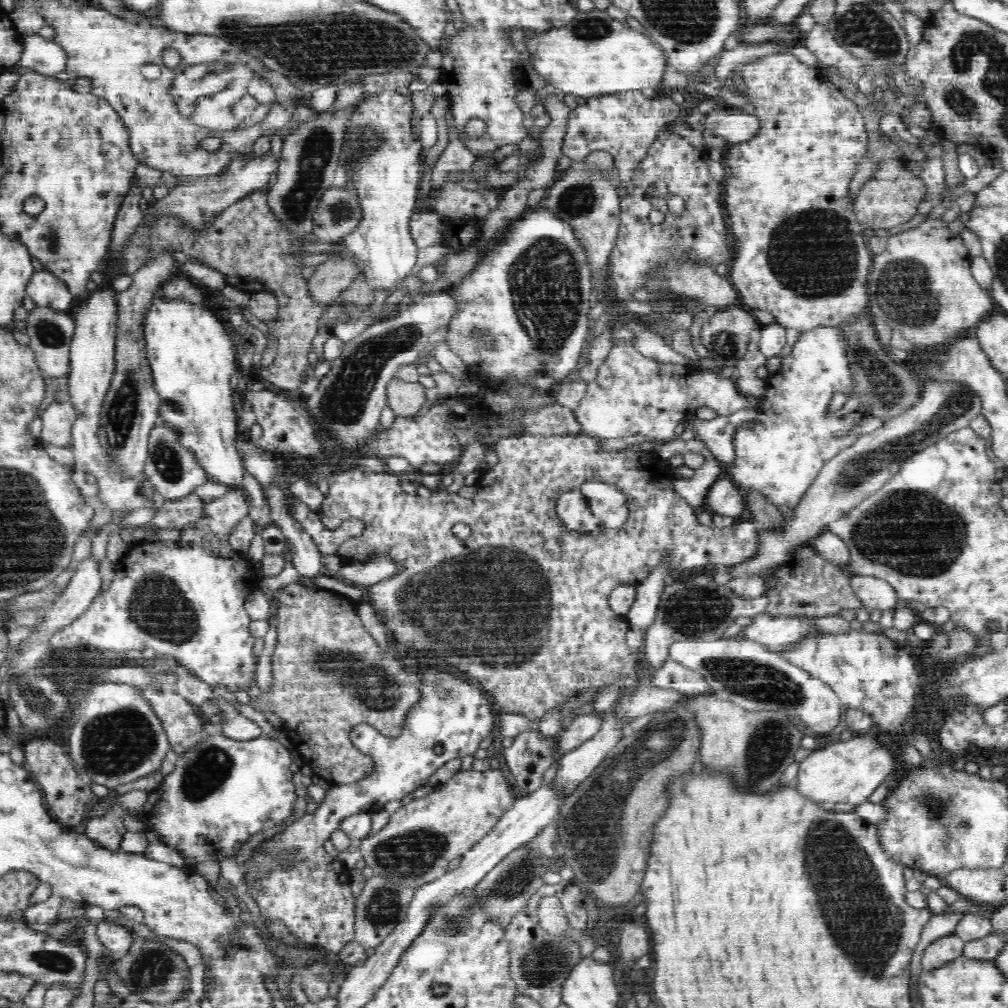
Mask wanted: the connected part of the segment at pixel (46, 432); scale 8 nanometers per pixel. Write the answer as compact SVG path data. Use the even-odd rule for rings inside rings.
M53 402L41 411L40 439L45 444L69 447L72 440L72 426L76 420L74 406L70 402Z

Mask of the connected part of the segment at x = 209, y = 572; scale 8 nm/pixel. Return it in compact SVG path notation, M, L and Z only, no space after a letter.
M243 488L230 490L222 498L204 504L200 520L180 528L181 536L172 542L134 542L120 565L106 592L99 594L87 612L84 612L50 634L50 646L78 646L90 644L96 650L144 650L152 648L156 654L169 656L180 662L194 676L210 685L222 684L232 693L238 686L248 686L254 676L252 646L254 637L250 634L251 618L245 610L247 597L259 588L259 581L250 567L249 559L230 547L229 536L239 522L248 515L250 500Z

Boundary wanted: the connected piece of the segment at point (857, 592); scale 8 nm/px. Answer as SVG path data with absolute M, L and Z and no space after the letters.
M852 574L850 584L854 595L868 609L895 609L899 600L893 585L875 576Z

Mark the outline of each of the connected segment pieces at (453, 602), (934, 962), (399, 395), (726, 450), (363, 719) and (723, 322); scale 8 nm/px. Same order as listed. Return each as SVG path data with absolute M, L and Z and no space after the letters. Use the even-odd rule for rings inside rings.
M524 433L523 435L504 437L489 447L494 450L494 456L498 457L498 463L490 464L487 468L478 468L476 474L470 479L475 489L475 496L470 499L460 497L458 494L446 493L441 488L433 490L432 496L428 499L416 498L416 496L400 490L400 476L393 473L386 475L384 473L366 472L362 469L340 470L327 478L330 489L326 492L322 506L316 513L323 526L330 531L346 526L352 518L358 518L366 525L362 535L351 537L338 546L338 556L342 560L370 563L376 559L394 559L394 563L398 563L398 572L390 580L382 580L372 584L372 586L362 587L365 596L361 601L365 598L370 600L374 612L378 613L378 620L382 620L382 624L386 624L388 636L394 636L395 642L398 640L398 646L402 644L400 650L403 653L407 652L407 654L417 657L422 664L434 665L436 668L444 668L448 672L454 672L454 675L462 677L466 680L466 683L475 687L480 687L480 684L476 684L474 678L470 680L468 676L462 676L456 668L450 668L442 660L432 660L432 658L420 656L420 654L416 654L416 650L424 652L434 644L434 646L440 646L442 650L446 650L448 654L468 658L472 661L480 661L486 666L492 666L492 668L496 668L494 672L498 672L496 674L498 684L494 684L494 680L484 680L482 684L486 686L486 690L482 688L482 694L486 695L486 699L490 699L490 703L494 704L494 711L498 713L498 716L502 713L519 714L528 717L531 721L538 722L552 709L558 708L562 712L561 730L564 730L570 726L570 723L576 717L589 715L581 714L581 712L585 711L590 703L594 703L597 696L602 696L602 692L606 692L606 688L618 688L618 692L621 693L619 695L622 695L624 690L636 686L638 680L642 680L642 676L638 676L638 666L643 666L643 657L638 656L638 652L631 652L630 644L626 643L626 632L630 627L629 622L625 616L618 616L615 612L612 612L609 606L608 600L614 588L622 586L622 584L637 587L638 584L642 584L648 578L648 574L654 570L654 566L664 561L668 561L672 566L668 573L676 576L683 573L695 573L697 570L702 570L706 564L720 564L726 567L740 564L742 561L752 559L756 551L760 549L760 539L758 539L760 528L755 521L738 523L728 528L707 528L700 525L692 507L674 491L674 479L677 478L674 476L674 468L670 467L668 458L654 455L654 447L650 451L643 452L632 446L618 448L618 452L612 452L610 448L606 448L606 444L602 444L601 438L584 433L568 434L568 436L542 436ZM593 481L606 482L606 484L618 488L626 496L629 515L627 522L620 529L610 529L601 534L596 532L578 533L577 531L570 531L558 519L556 506L560 496L570 490L580 488L586 482ZM458 523L464 523L472 529L472 534L466 540L459 540L452 533L452 528Z
M952 934L930 944L923 953L921 966L923 971L931 972L942 968L948 962L963 956L965 941L956 934Z
M394 378L387 388L388 405L398 416L411 417L426 402L426 390L422 383Z
M738 410L730 416L717 416L712 420L690 418L685 427L692 427L695 438L705 442L706 449L716 461L734 464L736 461L734 432L754 420L755 410Z
M292 583L281 588L280 592L275 596L275 607L273 608L278 636L274 653L271 656L272 682L270 691L266 693L260 691L256 698L250 698L249 703L252 708L266 714L277 722L278 729L286 734L288 741L292 743L292 747L302 752L302 760L306 763L306 770L311 774L324 778L329 784L352 784L356 780L362 780L368 772L371 772L370 756L355 748L351 742L351 730L356 725L362 723L371 724L378 739L390 741L399 736L404 728L408 711L421 700L420 689L414 690L410 686L408 674L404 672L403 665L400 662L396 662L390 646L388 646L388 650L382 650L374 638L370 636L370 632L364 628L364 624L360 622L360 616L358 616L357 605L357 602L352 602L342 594L332 593L326 589L318 589L317 592L316 589L302 587L300 583Z
M735 306L722 308L702 325L701 342L708 350L709 358L723 366L734 368L735 364L748 351L750 332L760 327L759 321L746 310Z

